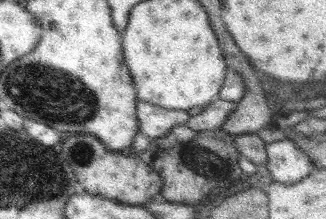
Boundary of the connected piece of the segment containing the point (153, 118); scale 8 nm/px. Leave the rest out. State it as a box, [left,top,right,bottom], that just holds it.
[136,102,189,139]

